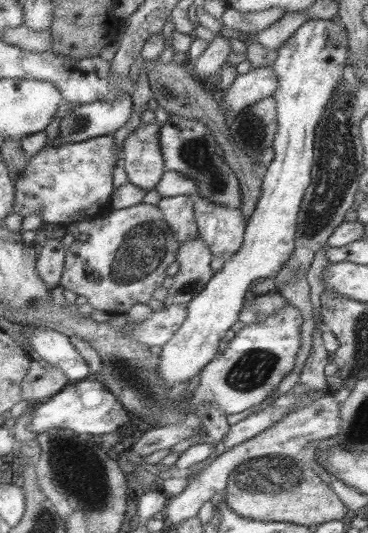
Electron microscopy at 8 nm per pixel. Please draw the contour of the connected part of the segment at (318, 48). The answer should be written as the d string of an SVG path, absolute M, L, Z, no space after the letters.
M332 19L306 20L278 48L277 57L271 64L277 77L277 89L271 95L275 100L277 122L273 160L261 178L260 195L249 222L246 222L240 247L224 260L219 272L212 273L201 292L189 300L186 319L162 346L157 369L167 390L192 378L215 358L219 340L238 320L243 296L250 290L251 281L273 277L292 256L296 217L313 166L314 131L331 93L348 69L348 55L346 30Z

